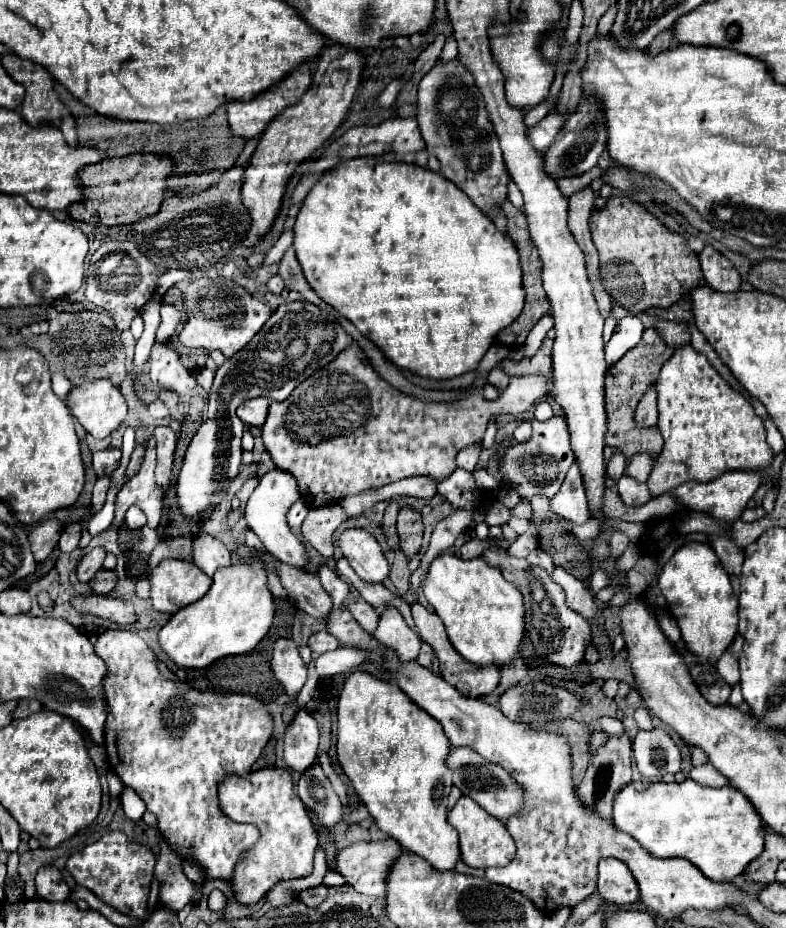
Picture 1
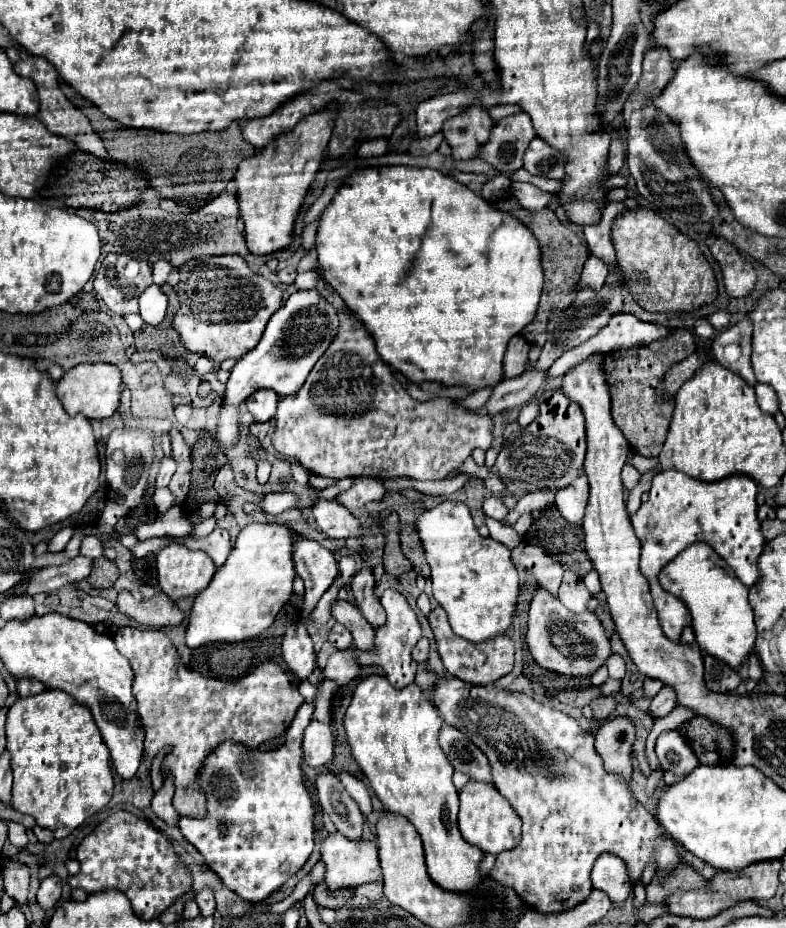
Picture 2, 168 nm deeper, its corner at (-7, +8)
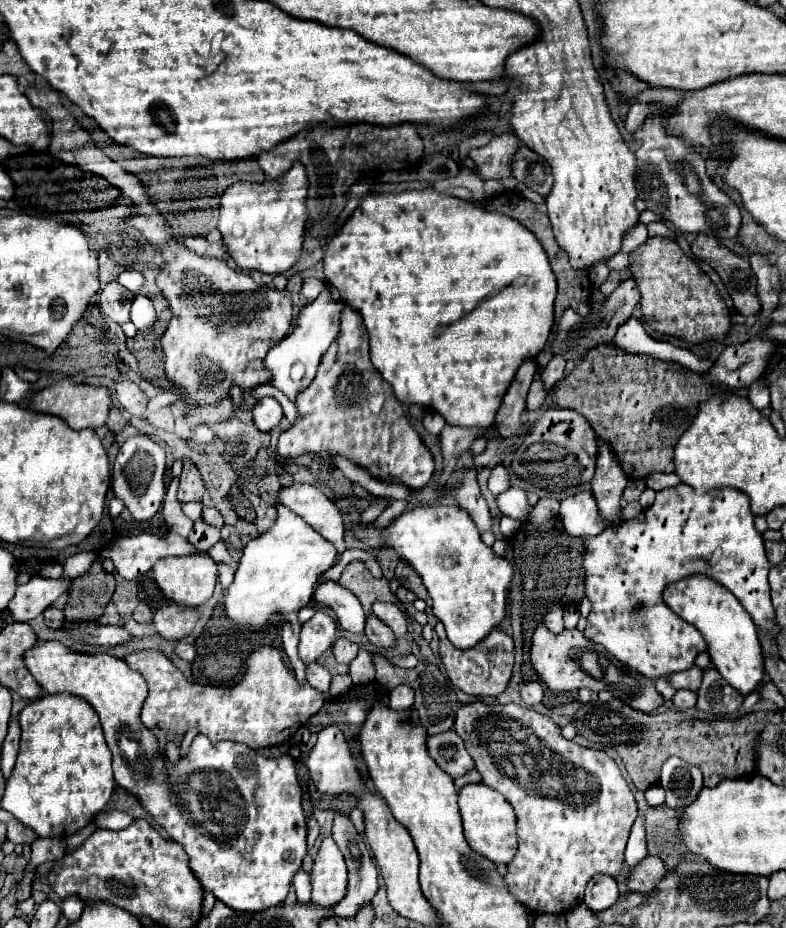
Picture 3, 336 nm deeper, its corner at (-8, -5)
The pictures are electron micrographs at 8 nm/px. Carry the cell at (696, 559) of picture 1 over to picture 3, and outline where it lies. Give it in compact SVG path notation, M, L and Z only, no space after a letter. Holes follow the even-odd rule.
M687 575L663 591L663 601L681 619L701 631L711 663L723 675L723 679L731 683L731 687L735 687L741 695L749 695L759 685L763 677L763 655L757 639L757 627L729 589L711 577L707 579L707 575Z

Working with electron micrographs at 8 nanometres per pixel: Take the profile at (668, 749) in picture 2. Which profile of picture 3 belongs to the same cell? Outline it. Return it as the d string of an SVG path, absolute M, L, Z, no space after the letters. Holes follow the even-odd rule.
M669 757L663 763L659 785L667 791L667 805L681 811L695 799L699 793L699 787L703 787L703 775L699 767L679 759L679 757Z

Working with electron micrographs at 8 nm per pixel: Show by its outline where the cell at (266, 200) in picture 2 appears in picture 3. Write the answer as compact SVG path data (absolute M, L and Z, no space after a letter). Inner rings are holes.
M299 161L277 179L263 183L237 181L227 187L219 203L221 217L217 229L237 267L279 275L299 261L307 221L307 191L307 169Z

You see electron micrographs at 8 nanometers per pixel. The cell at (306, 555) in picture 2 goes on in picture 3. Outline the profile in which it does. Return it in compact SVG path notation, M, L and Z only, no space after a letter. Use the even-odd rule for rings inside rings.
M319 581L313 593L313 603L317 607L326 605L333 608L336 620L344 630L361 633L365 627L365 611L359 599L335 581Z

